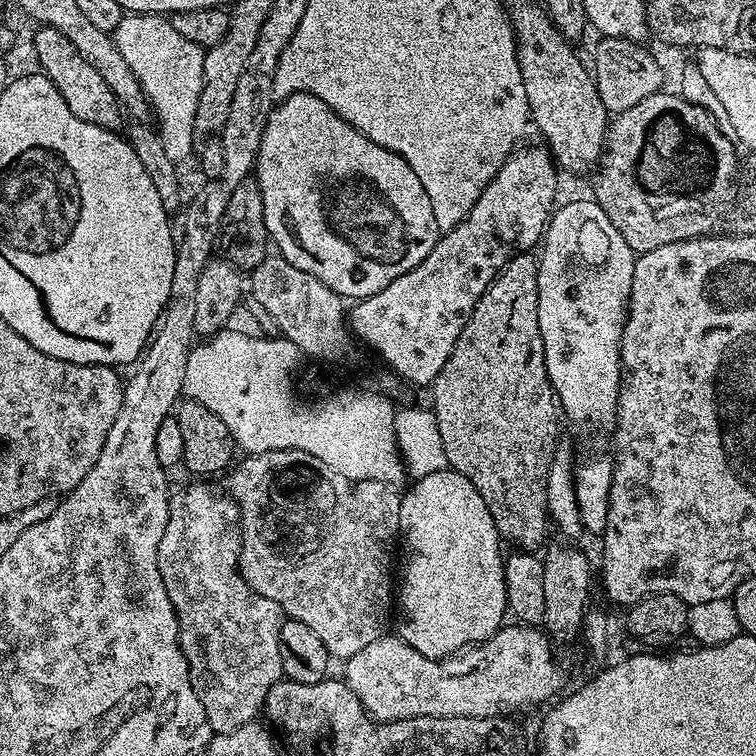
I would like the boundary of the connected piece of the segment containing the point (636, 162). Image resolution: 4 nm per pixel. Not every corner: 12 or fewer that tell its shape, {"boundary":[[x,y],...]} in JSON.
{"boundary":[[661,90],[609,123],[591,195],[637,254],[711,229],[737,145]]}

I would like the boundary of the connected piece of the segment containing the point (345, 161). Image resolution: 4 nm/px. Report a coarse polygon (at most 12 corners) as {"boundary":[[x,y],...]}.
{"boundary":[[322,98],[268,115],[254,178],[290,266],[358,301],[440,227],[418,174]]}

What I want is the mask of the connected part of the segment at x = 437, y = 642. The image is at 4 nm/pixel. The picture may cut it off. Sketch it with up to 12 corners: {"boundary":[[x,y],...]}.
{"boundary":[[451,468],[400,497],[398,635],[431,660],[489,640],[505,557]]}

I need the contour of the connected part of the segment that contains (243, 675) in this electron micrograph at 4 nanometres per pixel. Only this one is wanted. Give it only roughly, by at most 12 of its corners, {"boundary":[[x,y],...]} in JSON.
{"boundary":[[168,497],[158,574],[213,733],[284,676],[282,609],[240,576],[240,511]]}

